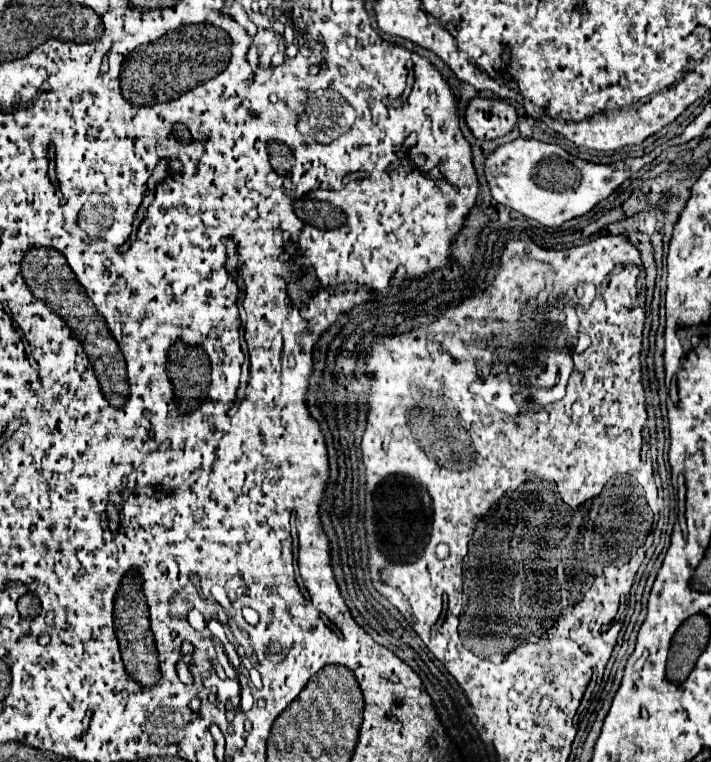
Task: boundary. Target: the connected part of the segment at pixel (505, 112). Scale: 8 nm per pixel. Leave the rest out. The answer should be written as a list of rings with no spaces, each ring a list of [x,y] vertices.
[[[474,97],[466,105],[466,125],[476,139],[504,137],[516,125],[516,109],[500,99]]]

